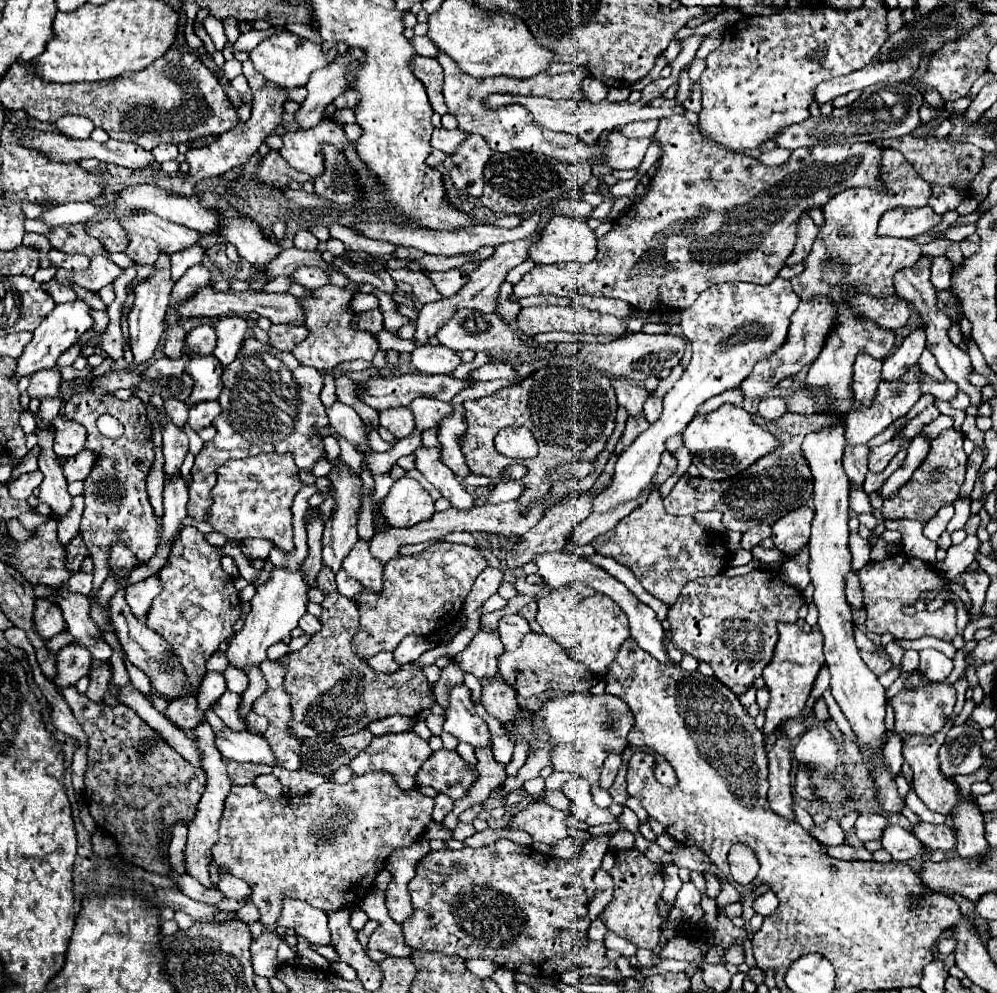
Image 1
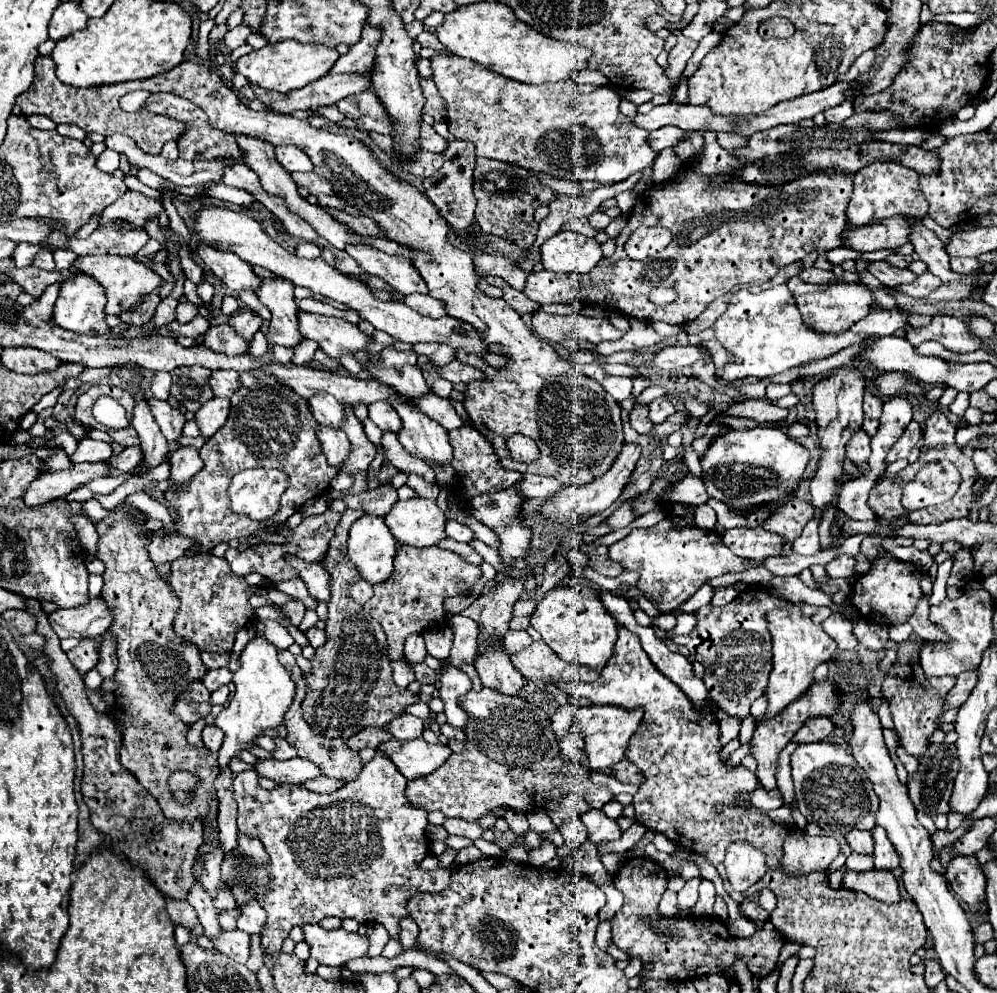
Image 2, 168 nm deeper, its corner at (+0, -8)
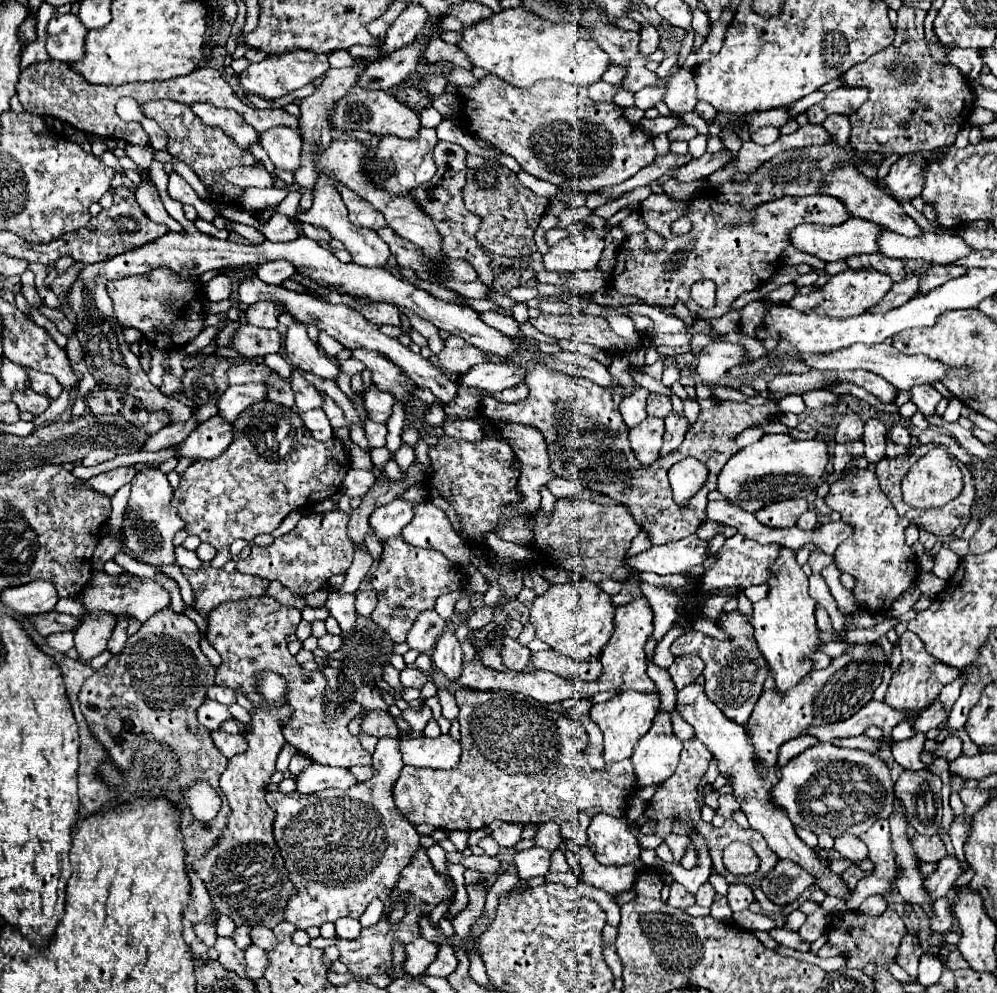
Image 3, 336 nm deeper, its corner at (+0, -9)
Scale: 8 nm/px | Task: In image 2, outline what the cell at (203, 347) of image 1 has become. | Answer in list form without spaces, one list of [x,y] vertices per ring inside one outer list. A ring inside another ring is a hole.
[[[219,324],[219,326],[211,326],[205,332],[205,342],[207,348],[227,354],[227,356],[239,356],[239,354],[247,354],[251,342],[245,340],[241,334],[235,334],[235,330],[231,330],[229,324]]]

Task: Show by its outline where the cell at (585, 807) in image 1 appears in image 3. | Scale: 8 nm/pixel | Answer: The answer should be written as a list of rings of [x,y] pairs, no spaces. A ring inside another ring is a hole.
[[[595,815],[589,825],[587,847],[603,865],[627,865],[639,859],[639,843],[627,825],[611,815]]]

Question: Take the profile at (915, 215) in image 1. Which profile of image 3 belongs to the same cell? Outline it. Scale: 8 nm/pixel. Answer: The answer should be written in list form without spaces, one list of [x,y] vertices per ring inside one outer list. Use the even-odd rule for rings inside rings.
[[[849,217],[845,223],[837,227],[827,227],[827,225],[799,225],[795,231],[791,231],[791,241],[793,247],[811,253],[823,261],[837,261],[843,257],[853,257],[853,255],[865,255],[865,253],[877,253],[879,251],[879,235],[885,231],[885,227],[879,227],[877,223],[869,223],[867,219],[859,217]]]

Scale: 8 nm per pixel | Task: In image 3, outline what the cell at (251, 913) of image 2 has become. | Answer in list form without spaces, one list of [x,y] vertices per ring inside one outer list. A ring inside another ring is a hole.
[[[255,925],[255,927],[251,927],[249,935],[251,935],[253,943],[259,945],[261,949],[265,949],[265,951],[269,951],[271,947],[275,947],[275,935],[273,935],[273,931],[267,929],[267,927],[263,927],[263,925]]]

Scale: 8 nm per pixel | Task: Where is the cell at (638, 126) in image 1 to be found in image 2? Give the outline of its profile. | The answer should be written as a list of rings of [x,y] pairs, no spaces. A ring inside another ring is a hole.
[[[663,126],[663,128],[649,134],[649,146],[659,154],[665,148],[677,146],[683,140],[683,134],[687,134],[687,132],[675,128],[675,126]]]

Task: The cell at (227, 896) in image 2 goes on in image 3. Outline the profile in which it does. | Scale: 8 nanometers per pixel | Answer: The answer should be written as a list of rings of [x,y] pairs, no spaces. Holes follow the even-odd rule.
[[[219,915],[219,925],[217,925],[217,935],[223,935],[223,937],[231,937],[235,931],[235,923],[231,917],[227,915]]]

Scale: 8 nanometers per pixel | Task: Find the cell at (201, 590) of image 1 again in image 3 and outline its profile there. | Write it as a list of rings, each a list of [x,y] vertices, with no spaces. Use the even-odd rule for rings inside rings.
[[[203,565],[195,571],[183,567],[183,575],[193,587],[197,613],[203,619],[209,619],[209,613],[225,603],[227,599],[251,599],[263,597],[269,581],[259,579],[257,575],[243,575],[239,571],[227,573],[225,569],[215,569],[211,565]]]

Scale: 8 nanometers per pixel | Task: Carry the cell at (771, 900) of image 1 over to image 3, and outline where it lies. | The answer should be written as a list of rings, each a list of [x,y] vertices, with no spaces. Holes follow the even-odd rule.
[[[733,883],[729,885],[727,901],[733,911],[745,911],[755,901],[755,897],[753,897],[753,891],[748,885]]]

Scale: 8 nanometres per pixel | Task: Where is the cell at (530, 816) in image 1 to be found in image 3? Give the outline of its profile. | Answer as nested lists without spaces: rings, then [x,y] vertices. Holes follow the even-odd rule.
[[[531,847],[525,851],[519,851],[515,855],[515,865],[519,869],[519,877],[523,881],[535,877],[535,875],[547,875],[549,871],[549,851],[543,847]]]

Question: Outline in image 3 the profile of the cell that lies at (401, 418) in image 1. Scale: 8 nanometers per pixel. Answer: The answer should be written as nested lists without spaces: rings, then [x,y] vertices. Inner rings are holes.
[[[371,387],[363,395],[363,399],[365,399],[365,407],[369,411],[371,421],[377,421],[377,423],[387,423],[389,421],[391,413],[393,413],[393,403],[395,403],[393,395],[375,391],[375,387]]]

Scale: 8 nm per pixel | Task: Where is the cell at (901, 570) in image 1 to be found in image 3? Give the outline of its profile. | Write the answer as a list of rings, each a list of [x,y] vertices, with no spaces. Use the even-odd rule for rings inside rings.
[[[851,469],[835,481],[825,495],[825,503],[831,511],[841,513],[841,519],[853,523],[855,533],[851,539],[843,541],[835,551],[835,565],[855,577],[853,595],[859,607],[869,615],[885,613],[893,601],[911,589],[919,577],[917,557],[905,543],[905,529],[909,527],[907,519],[899,517],[887,497],[877,485],[873,469]]]

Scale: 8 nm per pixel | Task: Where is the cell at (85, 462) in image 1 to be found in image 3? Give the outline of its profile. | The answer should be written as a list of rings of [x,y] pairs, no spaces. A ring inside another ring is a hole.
[[[195,419],[177,423],[177,425],[167,425],[161,431],[153,433],[151,439],[145,441],[143,451],[159,451],[159,449],[167,449],[167,447],[173,447],[173,445],[179,445],[191,433],[191,429],[195,429],[195,427],[197,427]]]

